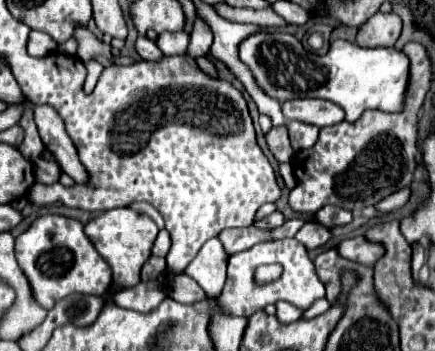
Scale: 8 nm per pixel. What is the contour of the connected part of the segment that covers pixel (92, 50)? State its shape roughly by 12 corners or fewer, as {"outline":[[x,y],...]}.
{"outline":[[76,29],[78,57],[112,57],[110,45],[100,43],[88,29]]}

